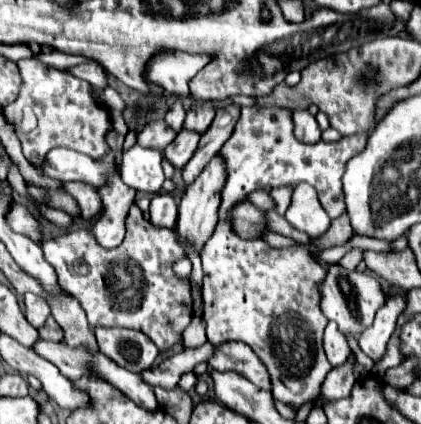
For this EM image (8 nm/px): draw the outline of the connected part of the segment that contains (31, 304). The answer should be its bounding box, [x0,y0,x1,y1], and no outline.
[25,294,51,328]

